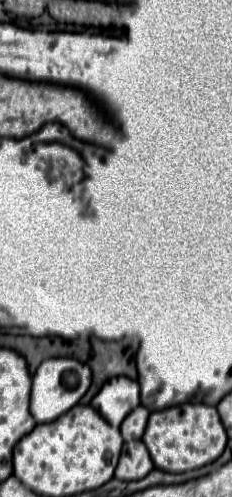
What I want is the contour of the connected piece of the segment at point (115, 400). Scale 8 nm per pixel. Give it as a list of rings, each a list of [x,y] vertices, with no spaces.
[[[125,376],[111,378],[99,394],[91,400],[91,406],[111,424],[119,426],[125,416],[139,406],[139,384]]]

